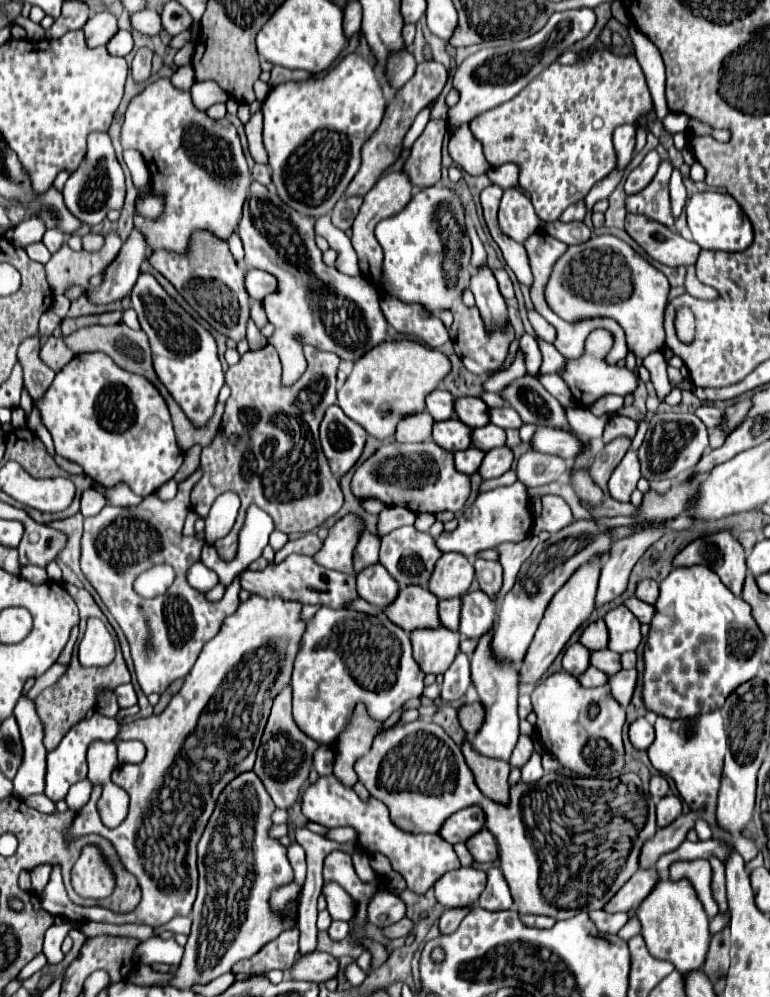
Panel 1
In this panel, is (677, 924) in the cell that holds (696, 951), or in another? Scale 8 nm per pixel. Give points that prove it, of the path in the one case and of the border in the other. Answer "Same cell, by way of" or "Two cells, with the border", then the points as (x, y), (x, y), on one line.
Same cell, by way of (683, 938)

